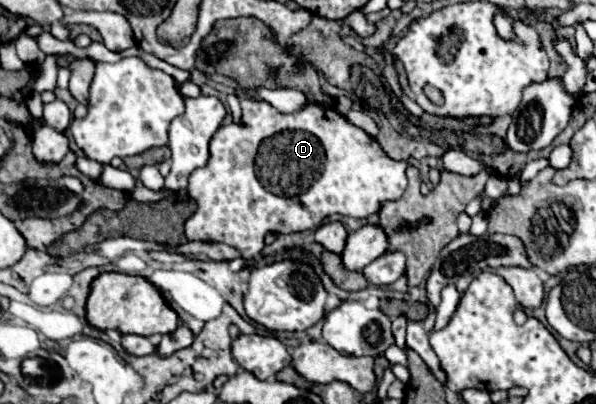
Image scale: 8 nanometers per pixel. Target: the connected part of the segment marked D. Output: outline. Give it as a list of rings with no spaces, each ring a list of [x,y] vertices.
[[[240,99],[241,108],[243,108],[243,124],[223,124],[211,138],[209,142],[209,160],[203,168],[197,168],[191,176],[189,176],[189,196],[197,202],[197,212],[185,222],[185,236],[187,240],[199,240],[199,242],[225,242],[233,248],[237,248],[245,260],[253,260],[255,256],[261,254],[265,242],[265,234],[267,232],[281,232],[281,234],[291,234],[291,232],[303,232],[309,228],[315,228],[323,222],[325,216],[329,214],[345,214],[345,216],[353,216],[353,218],[367,218],[371,214],[377,214],[381,202],[387,200],[399,200],[407,188],[407,176],[405,176],[405,168],[407,162],[397,162],[391,160],[383,148],[379,148],[379,142],[371,136],[367,136],[361,128],[355,128],[349,120],[345,120],[341,114],[335,112],[335,108],[331,106],[323,106],[323,104],[307,104],[305,108],[301,108],[299,112],[293,114],[281,114],[277,112],[271,104],[263,102],[263,100]]]

